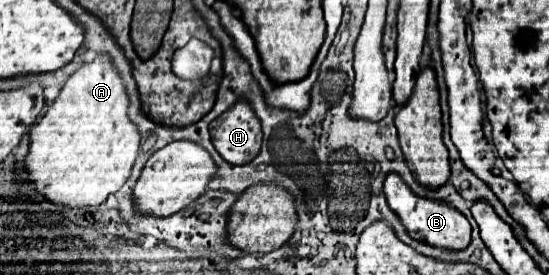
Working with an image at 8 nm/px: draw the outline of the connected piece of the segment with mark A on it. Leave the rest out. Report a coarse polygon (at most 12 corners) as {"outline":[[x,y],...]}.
{"outline":[[111,55],[67,79],[31,127],[45,199],[99,205],[141,133]]}

